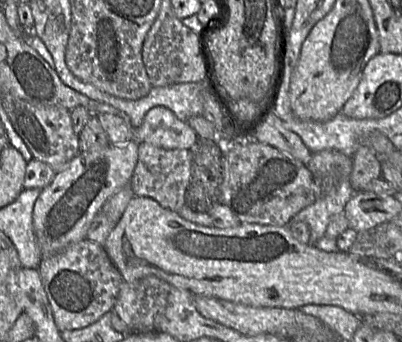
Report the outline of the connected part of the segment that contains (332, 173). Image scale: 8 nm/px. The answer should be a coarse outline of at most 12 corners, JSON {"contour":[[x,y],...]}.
{"contour":[[326,149],[305,165],[323,195],[287,224],[307,223],[307,244],[324,236],[331,217],[355,193],[353,159]]}

